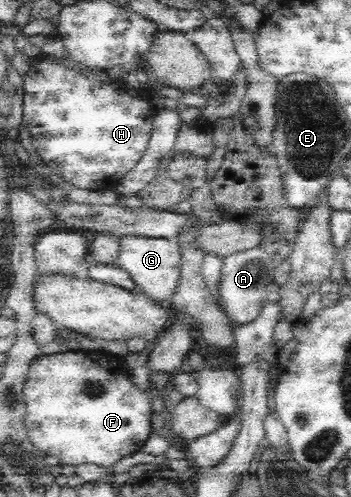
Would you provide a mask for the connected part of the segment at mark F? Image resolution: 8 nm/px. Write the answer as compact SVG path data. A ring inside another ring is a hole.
M86 345L80 351L41 354L29 366L26 379L23 394L27 435L41 454L57 457L61 466L94 464L111 469L120 459L141 450L151 433L150 393L133 385L129 369L120 359L98 347Z

